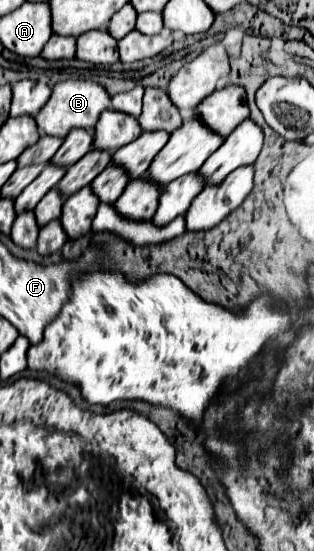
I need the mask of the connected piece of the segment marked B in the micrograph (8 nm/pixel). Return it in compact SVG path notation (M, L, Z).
M64 80L52 88L48 104L36 114L36 124L42 134L64 138L72 128L94 128L100 114L110 106L110 92L92 80Z

